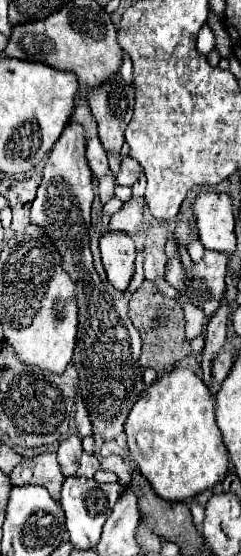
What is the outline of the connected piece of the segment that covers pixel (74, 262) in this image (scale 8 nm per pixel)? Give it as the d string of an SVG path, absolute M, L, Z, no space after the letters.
M68 123L60 139L44 167L44 179L38 187L38 195L32 203L30 223L38 225L58 249L62 259L62 269L76 283L76 299L78 299L78 341L74 349L74 365L80 379L80 393L90 413L90 421L94 431L100 433L104 441L112 441L116 435L124 431L124 421L140 397L142 389L146 389L142 381L142 369L138 365L140 357L140 333L134 329L128 317L128 299L142 285L145 277L143 270L144 251L137 252L134 279L128 289L116 299L110 295L94 265L92 253L88 247L88 227L90 227L90 207L94 201L92 191L92 171L86 163L86 139L84 129L78 123Z

